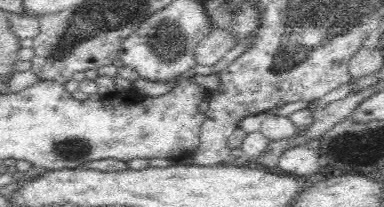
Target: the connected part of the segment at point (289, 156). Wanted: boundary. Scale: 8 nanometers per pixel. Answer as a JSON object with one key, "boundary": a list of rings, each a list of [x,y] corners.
{"boundary":[[[294,145],[280,153],[276,167],[286,173],[295,173],[300,177],[312,176],[317,173],[319,168],[316,159],[318,159],[318,155],[314,153],[314,150],[305,145]]]}

